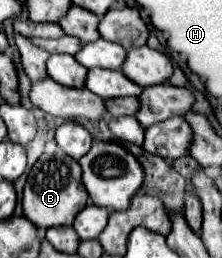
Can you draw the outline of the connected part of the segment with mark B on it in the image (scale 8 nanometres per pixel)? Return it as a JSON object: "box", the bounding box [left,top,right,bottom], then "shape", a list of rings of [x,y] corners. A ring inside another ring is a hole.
{"box":[22,151,88,229],"shape":[[[58,151],[54,155],[44,153],[34,163],[24,187],[22,207],[26,219],[30,219],[36,227],[48,229],[58,225],[72,225],[74,217],[82,211],[82,207],[86,207],[86,203],[88,203],[88,193],[82,185],[82,169],[76,159]]]}

